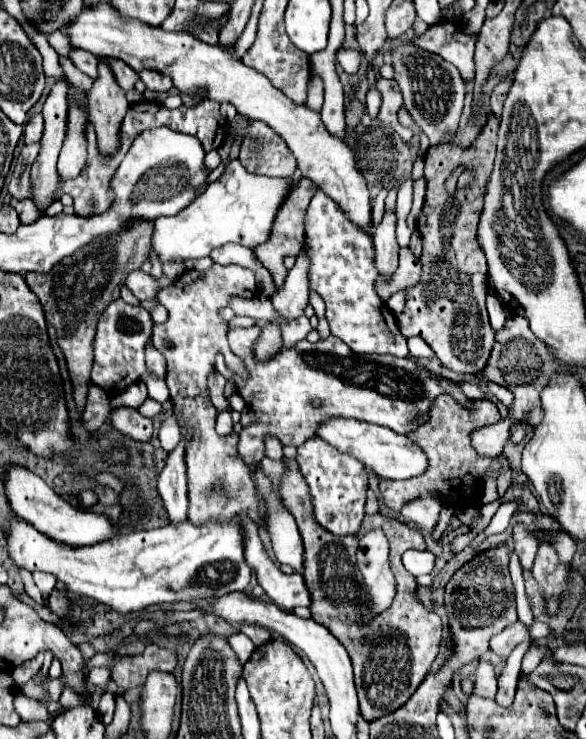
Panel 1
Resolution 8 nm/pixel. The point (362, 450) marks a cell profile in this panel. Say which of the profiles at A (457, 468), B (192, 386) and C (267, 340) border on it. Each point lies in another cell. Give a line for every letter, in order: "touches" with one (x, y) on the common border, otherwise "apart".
A: touches (413, 476)
B: apart
C: apart

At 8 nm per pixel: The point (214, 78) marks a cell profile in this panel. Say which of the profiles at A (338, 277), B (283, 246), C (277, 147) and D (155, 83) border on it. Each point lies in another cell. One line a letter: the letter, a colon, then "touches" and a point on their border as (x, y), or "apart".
A: touches (342, 210)
B: touches (310, 180)
C: touches (278, 136)
D: touches (158, 72)

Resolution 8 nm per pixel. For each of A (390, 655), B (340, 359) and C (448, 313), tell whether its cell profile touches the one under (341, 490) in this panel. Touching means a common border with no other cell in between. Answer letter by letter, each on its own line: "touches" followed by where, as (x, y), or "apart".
A: touches (313, 507)
B: touches (305, 440)
C: apart

